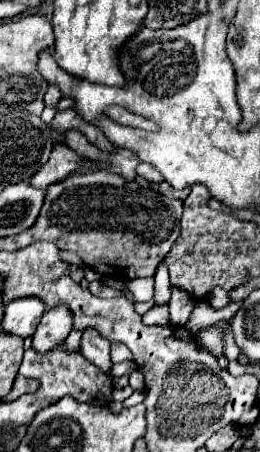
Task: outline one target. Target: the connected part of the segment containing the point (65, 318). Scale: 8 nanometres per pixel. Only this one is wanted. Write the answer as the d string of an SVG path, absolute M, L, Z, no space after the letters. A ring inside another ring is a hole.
M51 310L49 314L43 314L33 334L33 350L39 354L55 350L65 342L71 328L73 322L69 322L69 314L65 314L65 310Z

